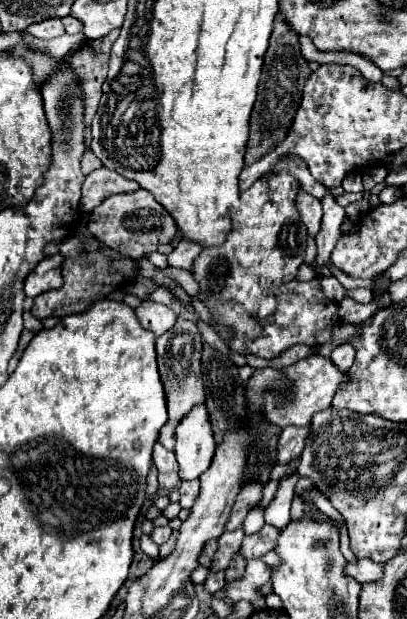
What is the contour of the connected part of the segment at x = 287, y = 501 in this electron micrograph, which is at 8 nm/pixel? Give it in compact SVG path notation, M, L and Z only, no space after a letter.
M287 470L285 476L281 478L281 482L279 482L279 488L277 488L275 498L273 498L271 504L265 508L265 522L271 524L271 526L275 526L279 532L281 532L283 528L287 528L287 524L291 522L291 518L289 518L289 508L291 508L291 502L293 502L293 498L295 498L297 480L299 480L297 470Z

